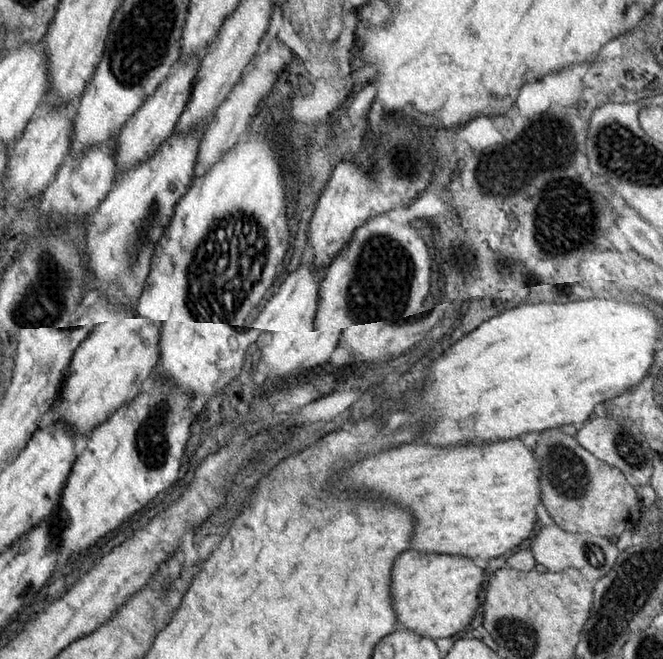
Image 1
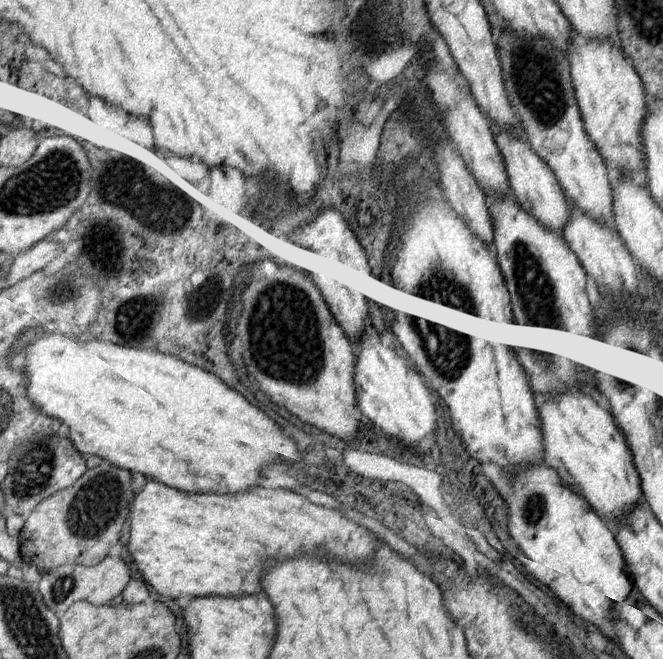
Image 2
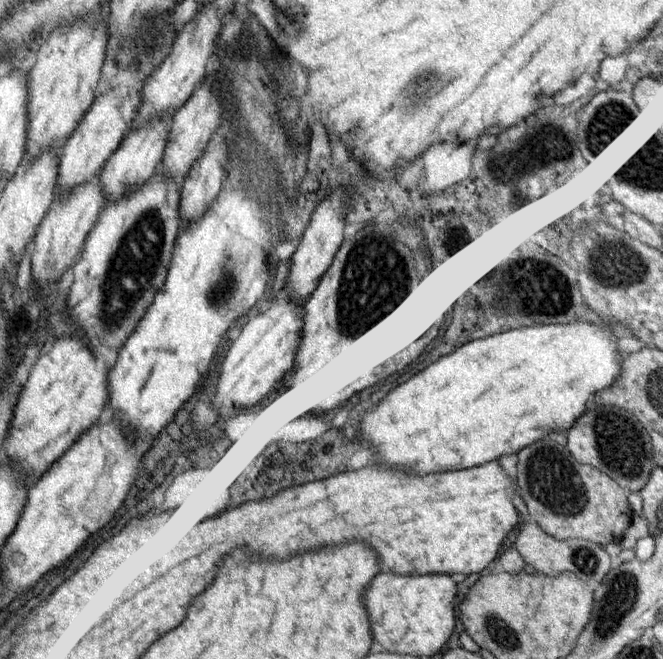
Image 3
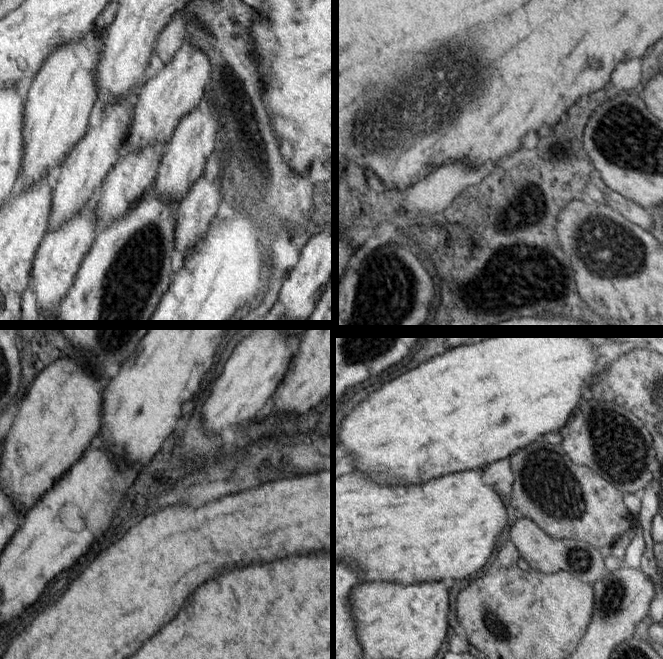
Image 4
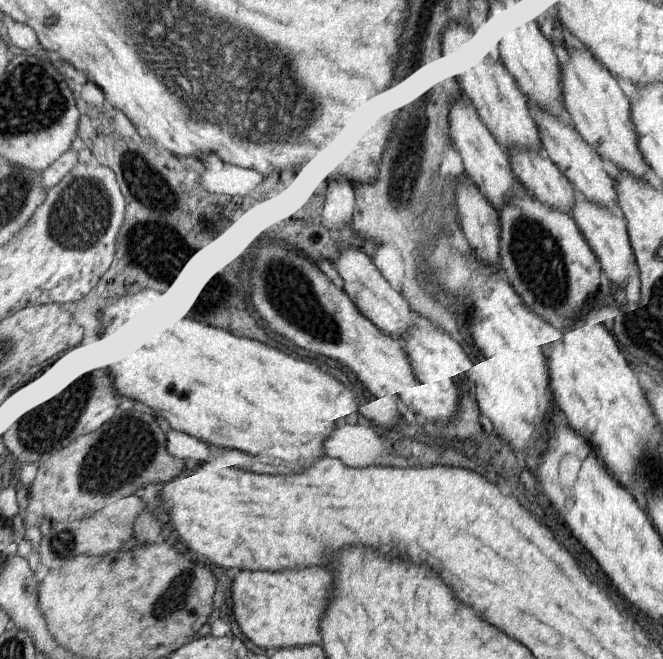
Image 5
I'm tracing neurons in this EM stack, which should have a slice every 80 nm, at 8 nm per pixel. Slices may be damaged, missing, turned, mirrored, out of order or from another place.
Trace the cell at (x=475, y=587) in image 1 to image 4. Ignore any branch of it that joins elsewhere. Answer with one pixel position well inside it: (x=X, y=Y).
(x=395, y=624)

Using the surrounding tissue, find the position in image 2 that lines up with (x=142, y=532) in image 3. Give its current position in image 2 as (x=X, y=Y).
(x=495, y=583)

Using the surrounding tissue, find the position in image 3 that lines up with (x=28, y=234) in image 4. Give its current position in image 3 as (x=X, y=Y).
(x=22, y=236)

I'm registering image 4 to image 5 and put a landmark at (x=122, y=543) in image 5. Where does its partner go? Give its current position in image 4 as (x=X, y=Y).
(x=527, y=559)

